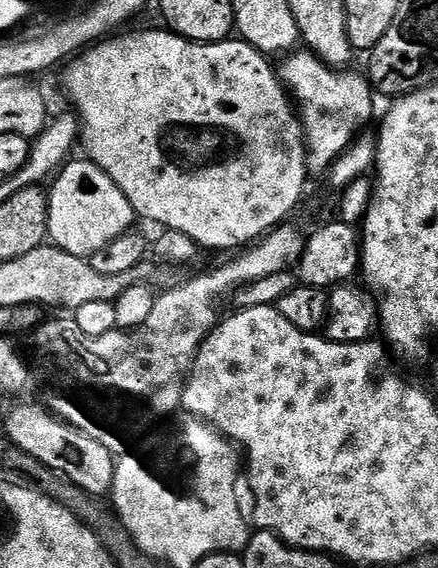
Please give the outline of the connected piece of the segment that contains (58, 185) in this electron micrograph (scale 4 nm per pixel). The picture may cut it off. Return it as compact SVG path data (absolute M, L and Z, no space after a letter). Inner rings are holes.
M70 161L61 167L48 187L49 232L48 241L71 256L92 258L99 248L107 248L111 240L130 233L134 229L135 215L127 196L94 162Z

